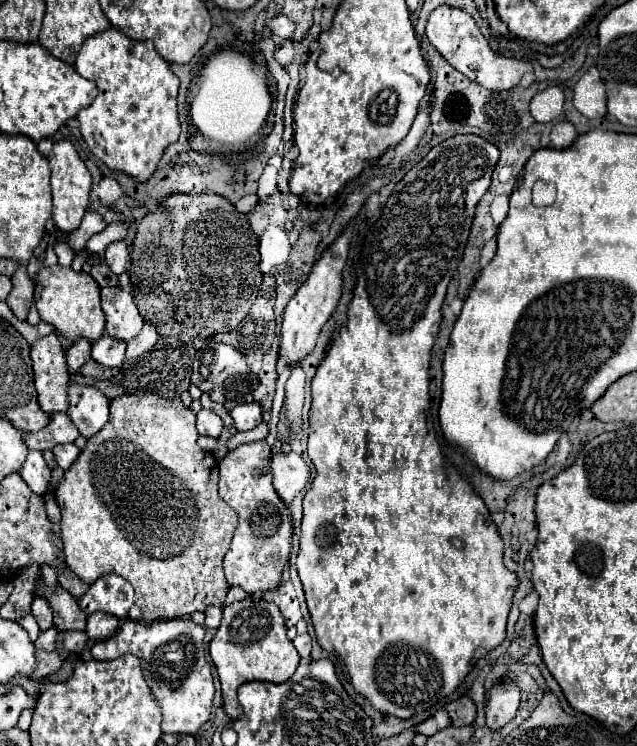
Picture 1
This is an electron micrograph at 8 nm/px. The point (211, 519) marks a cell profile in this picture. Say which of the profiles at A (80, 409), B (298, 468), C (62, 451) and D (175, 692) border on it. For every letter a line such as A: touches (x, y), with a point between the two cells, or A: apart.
A: touches (105, 422)
B: apart
C: touches (74, 461)
D: touches (161, 619)

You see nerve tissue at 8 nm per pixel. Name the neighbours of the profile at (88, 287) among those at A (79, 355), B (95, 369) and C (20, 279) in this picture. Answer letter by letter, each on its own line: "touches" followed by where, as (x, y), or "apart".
A: touches (80, 339)
B: apart
C: touches (33, 292)

